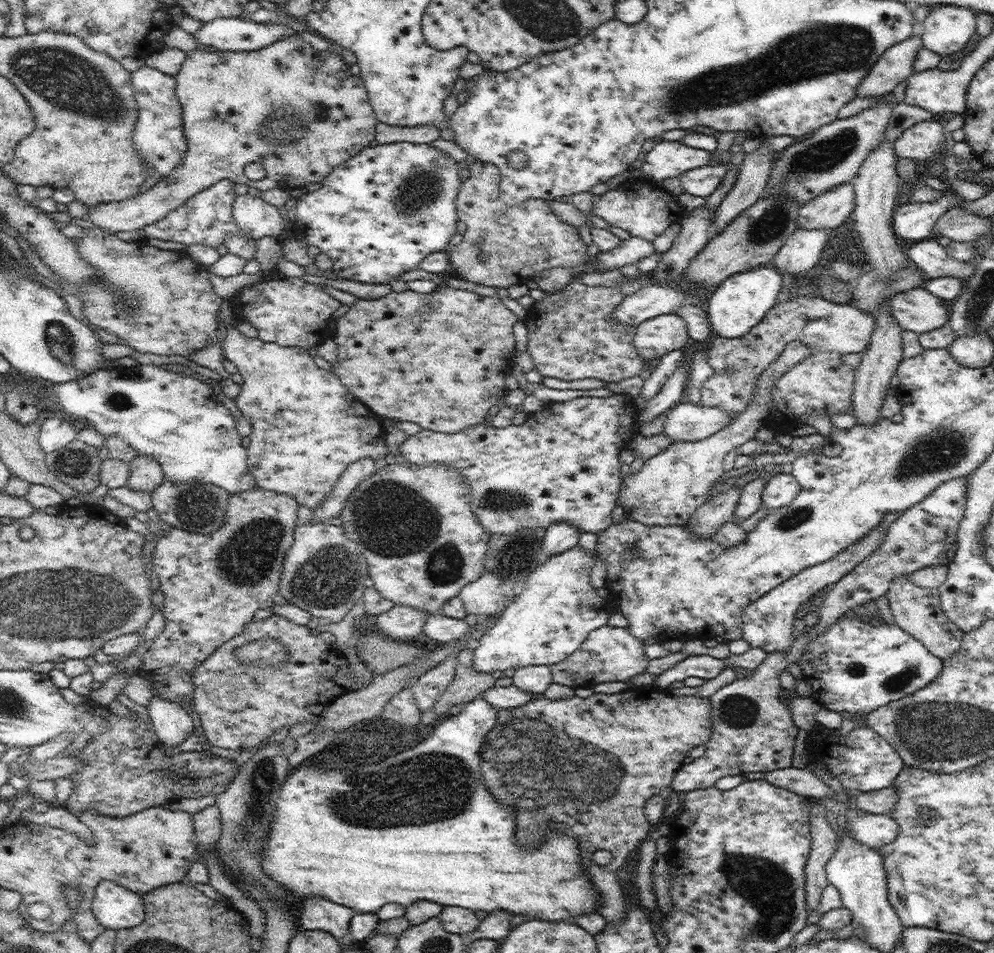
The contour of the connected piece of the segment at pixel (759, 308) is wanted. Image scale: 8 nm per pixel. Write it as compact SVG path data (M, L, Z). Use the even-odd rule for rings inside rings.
M757 268L751 272L739 272L729 276L719 284L715 292L711 292L705 300L705 312L713 330L713 336L723 338L739 338L747 334L753 326L757 326L767 312L777 304L775 296L783 292L781 288L781 272L777 268Z

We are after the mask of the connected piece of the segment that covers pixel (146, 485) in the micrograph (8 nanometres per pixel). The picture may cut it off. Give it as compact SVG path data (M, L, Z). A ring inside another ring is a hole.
M139 454L133 462L131 462L131 480L129 480L129 488L139 490L139 492L153 492L163 484L163 470L159 466L159 462L155 462L153 458L147 458L147 454Z

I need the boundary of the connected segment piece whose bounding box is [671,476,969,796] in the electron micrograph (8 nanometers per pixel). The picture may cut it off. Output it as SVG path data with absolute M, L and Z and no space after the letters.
M955 478L949 482L943 482L937 490L933 490L929 496L925 496L921 502L917 502L915 506L907 508L905 514L901 514L887 530L883 542L863 560L859 562L845 578L841 578L839 582L835 582L829 592L823 598L823 604L817 610L817 624L813 626L811 632L805 632L801 638L797 638L793 642L793 646L789 648L789 652L781 652L781 654L767 654L767 658L763 660L763 664L753 670L753 674L749 678L741 676L737 678L733 684L725 684L723 688L719 688L711 698L711 710L709 710L709 720L711 720L711 738L705 744L705 754L691 760L689 764L683 764L677 772L675 778L671 782L673 792L677 792L679 796L685 792L693 792L693 790L707 790L711 786L715 786L715 782L719 782L719 778L723 776L743 776L747 772L771 772L771 770L781 770L781 768L791 768L791 754L793 754L793 742L797 736L797 728L791 720L789 714L789 706L781 704L779 700L779 692L783 690L779 686L779 674L789 666L789 664L797 664L799 656L803 654L803 650L807 648L807 644L811 642L811 638L815 638L817 634L827 632L829 626L837 624L837 620L843 616L845 610L853 610L855 606L865 606L871 600L877 600L879 596L887 594L891 582L895 576L911 576L915 570L921 570L925 566L949 566L957 554L957 530L959 530L959 522L963 520L965 514L965 506L967 506L967 480L965 478Z

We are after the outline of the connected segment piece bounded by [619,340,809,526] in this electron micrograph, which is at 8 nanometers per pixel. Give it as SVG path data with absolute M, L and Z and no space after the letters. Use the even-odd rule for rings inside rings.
M789 342L781 356L759 376L757 384L757 396L747 406L745 412L741 412L737 418L731 420L723 430L715 432L713 436L697 442L671 442L661 454L649 458L643 462L641 470L637 474L629 474L619 490L621 508L625 510L625 516L629 520L641 522L645 526L687 526L691 514L713 494L709 492L715 484L715 480L723 474L723 458L729 454L731 448L739 448L745 442L753 440L753 434L759 430L765 418L771 414L771 386L773 382L793 368L797 362L801 362L809 354L807 346L801 342Z

